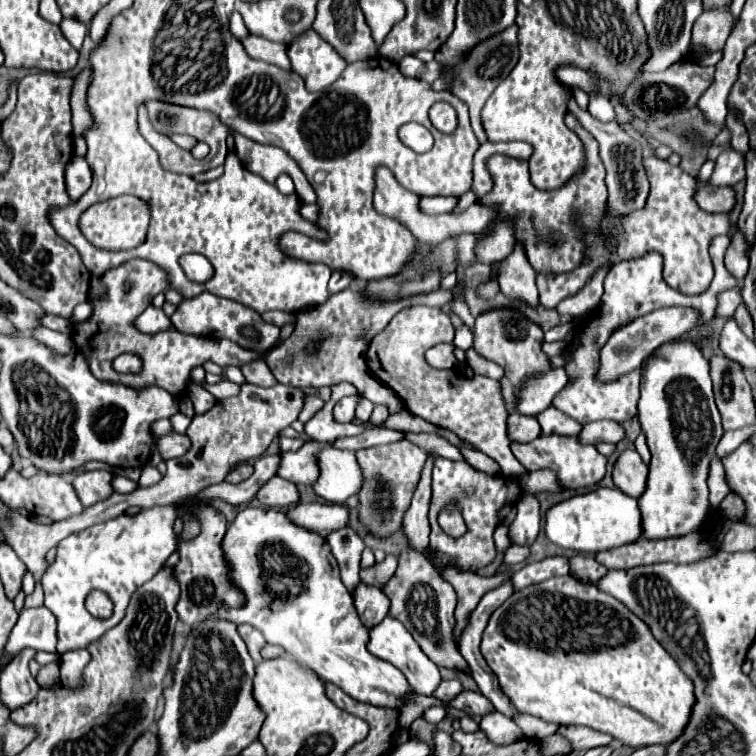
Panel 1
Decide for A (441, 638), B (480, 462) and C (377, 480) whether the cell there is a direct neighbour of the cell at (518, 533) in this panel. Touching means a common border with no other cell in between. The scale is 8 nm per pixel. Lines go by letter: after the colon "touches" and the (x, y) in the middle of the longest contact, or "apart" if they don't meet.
A: apart
B: apart
C: apart

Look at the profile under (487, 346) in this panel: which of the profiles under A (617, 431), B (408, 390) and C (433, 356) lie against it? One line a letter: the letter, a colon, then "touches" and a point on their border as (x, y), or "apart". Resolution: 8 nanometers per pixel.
A: apart
B: touches (503, 396)
C: apart

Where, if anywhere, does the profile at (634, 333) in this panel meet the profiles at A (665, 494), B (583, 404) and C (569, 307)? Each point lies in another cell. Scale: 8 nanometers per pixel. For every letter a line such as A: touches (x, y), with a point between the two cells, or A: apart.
A: touches (657, 349)
B: touches (628, 324)
C: apart

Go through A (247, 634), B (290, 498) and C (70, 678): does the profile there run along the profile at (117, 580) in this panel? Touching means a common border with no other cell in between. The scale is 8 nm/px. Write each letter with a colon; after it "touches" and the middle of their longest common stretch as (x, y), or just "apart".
A: apart
B: touches (262, 487)
C: touches (73, 649)

